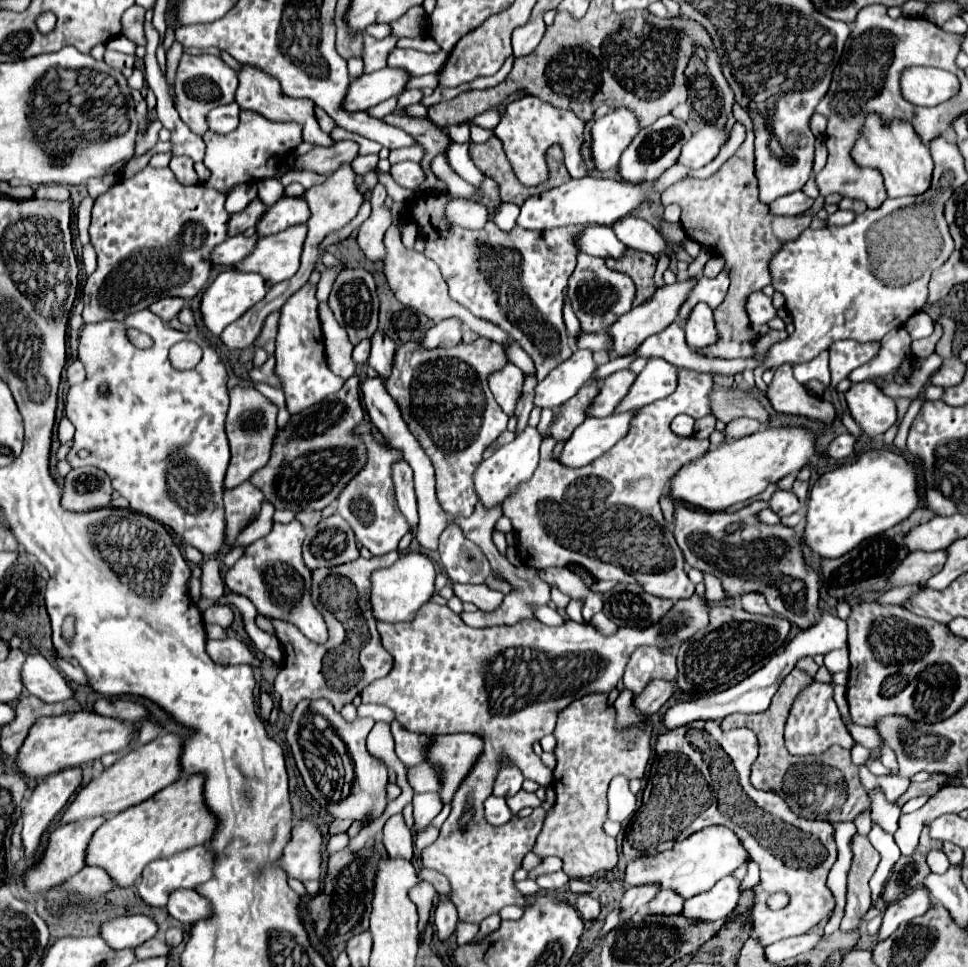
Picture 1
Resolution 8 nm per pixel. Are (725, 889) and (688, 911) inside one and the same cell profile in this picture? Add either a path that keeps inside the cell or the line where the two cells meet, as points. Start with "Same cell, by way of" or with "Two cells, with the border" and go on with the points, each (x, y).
Same cell, by way of (707, 899)

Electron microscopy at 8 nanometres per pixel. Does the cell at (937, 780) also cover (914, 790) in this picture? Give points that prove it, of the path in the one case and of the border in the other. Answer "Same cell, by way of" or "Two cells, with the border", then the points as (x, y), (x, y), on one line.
Same cell, by way of (925, 786)

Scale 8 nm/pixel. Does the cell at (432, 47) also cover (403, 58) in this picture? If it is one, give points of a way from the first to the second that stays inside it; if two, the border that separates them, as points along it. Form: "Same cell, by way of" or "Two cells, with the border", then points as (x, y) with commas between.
Two cells, with the border (396, 47), (416, 49), (430, 54), (438, 53), (440, 50)

